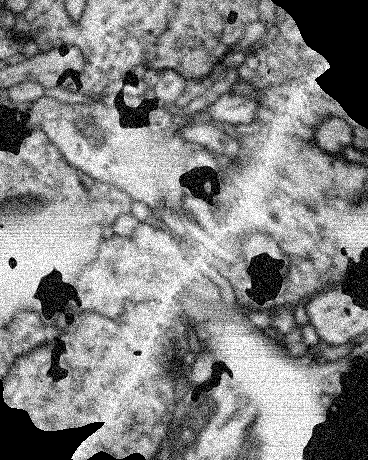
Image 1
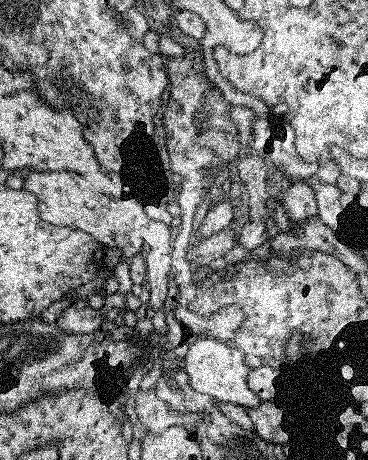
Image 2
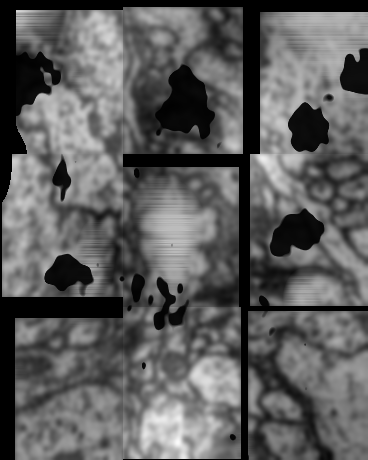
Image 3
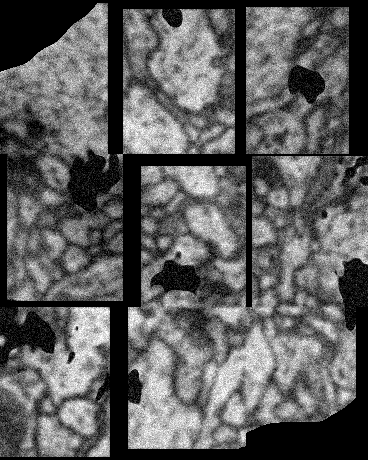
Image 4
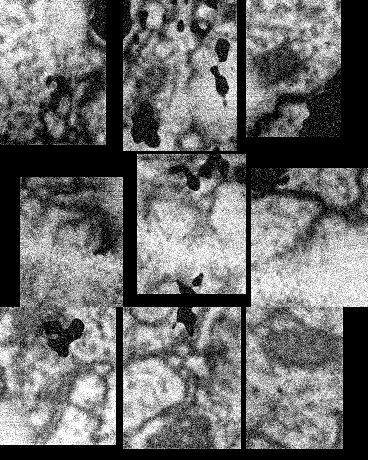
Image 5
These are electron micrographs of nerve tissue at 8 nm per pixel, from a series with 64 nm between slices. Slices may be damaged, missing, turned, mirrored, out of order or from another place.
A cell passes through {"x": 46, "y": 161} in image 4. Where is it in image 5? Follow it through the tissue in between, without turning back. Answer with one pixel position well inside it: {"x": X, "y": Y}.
{"x": 251, "y": 312}

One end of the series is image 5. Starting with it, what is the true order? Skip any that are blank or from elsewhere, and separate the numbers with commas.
5, 1, 2, 3, 4

